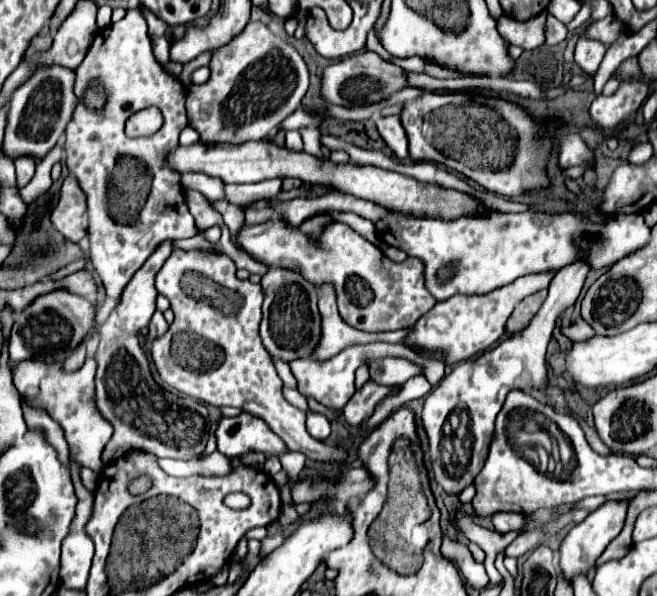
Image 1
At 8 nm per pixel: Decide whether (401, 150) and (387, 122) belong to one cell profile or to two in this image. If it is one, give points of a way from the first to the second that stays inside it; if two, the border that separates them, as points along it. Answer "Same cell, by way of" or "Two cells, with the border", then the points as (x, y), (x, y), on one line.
Same cell, by way of (397, 128)

